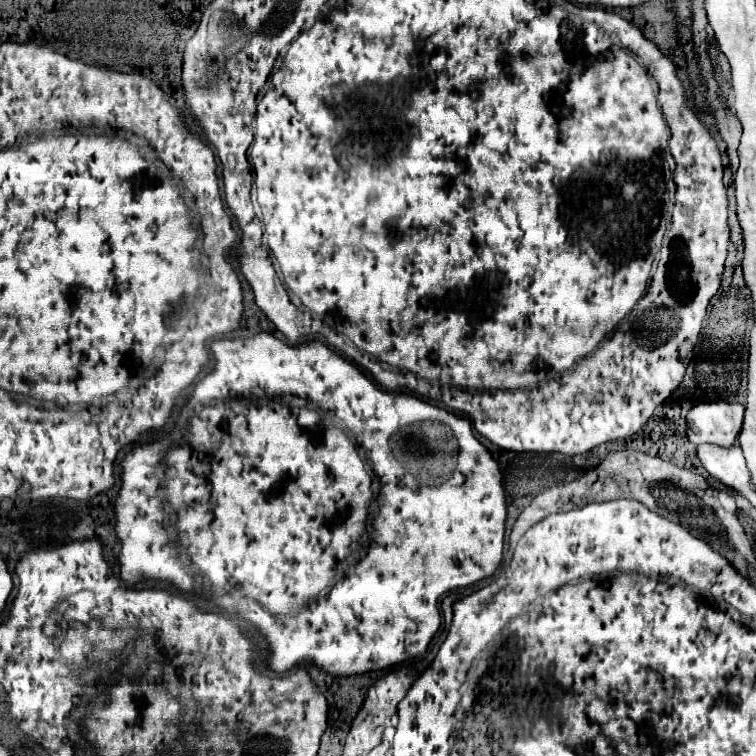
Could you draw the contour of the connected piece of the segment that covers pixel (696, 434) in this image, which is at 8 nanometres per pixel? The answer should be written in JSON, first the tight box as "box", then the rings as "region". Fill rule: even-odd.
{"box":[686,402,744,446],"region":[[[698,402],[686,416],[686,436],[692,444],[712,442],[730,446],[740,432],[744,418],[742,404],[728,402]]]}

